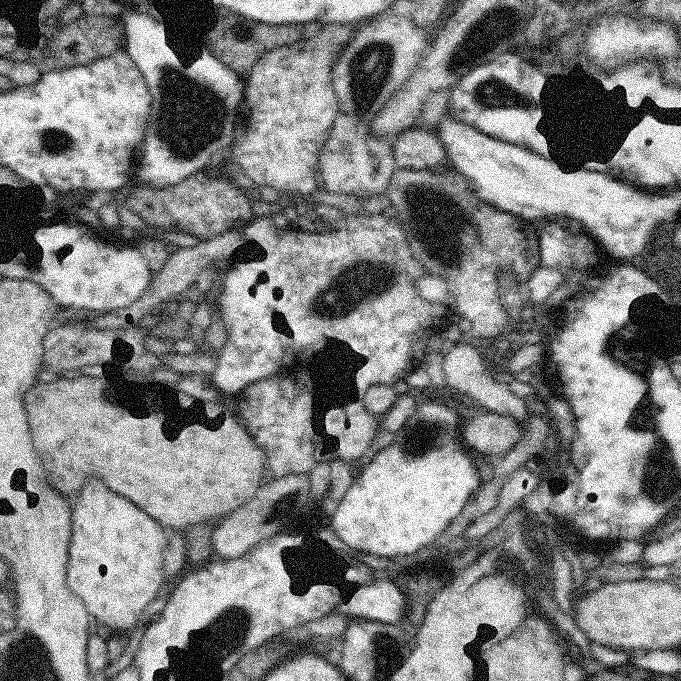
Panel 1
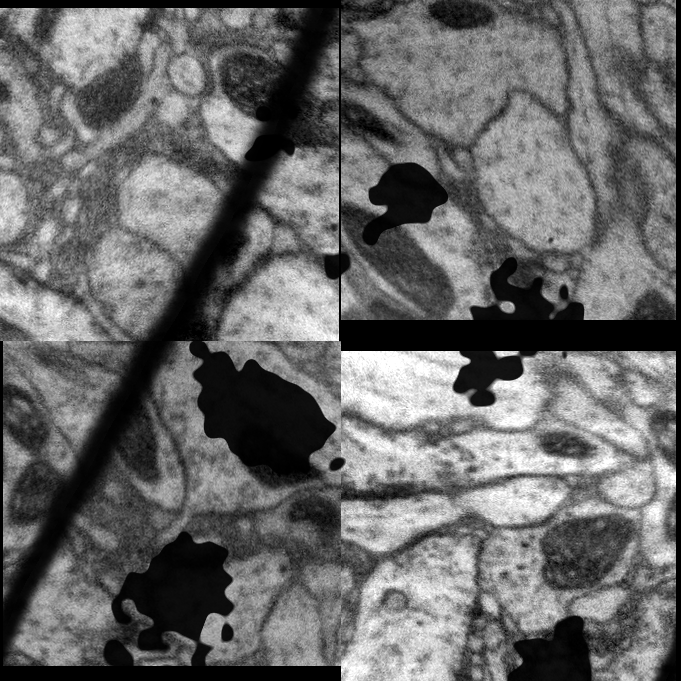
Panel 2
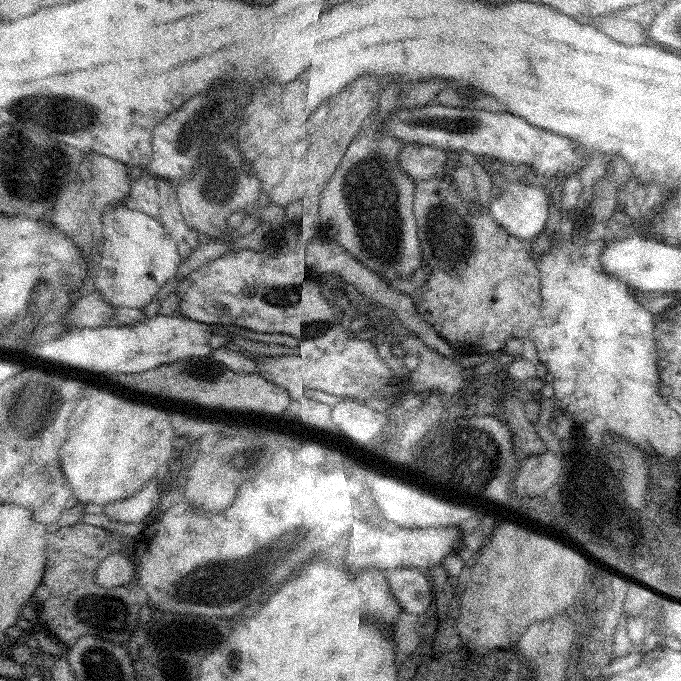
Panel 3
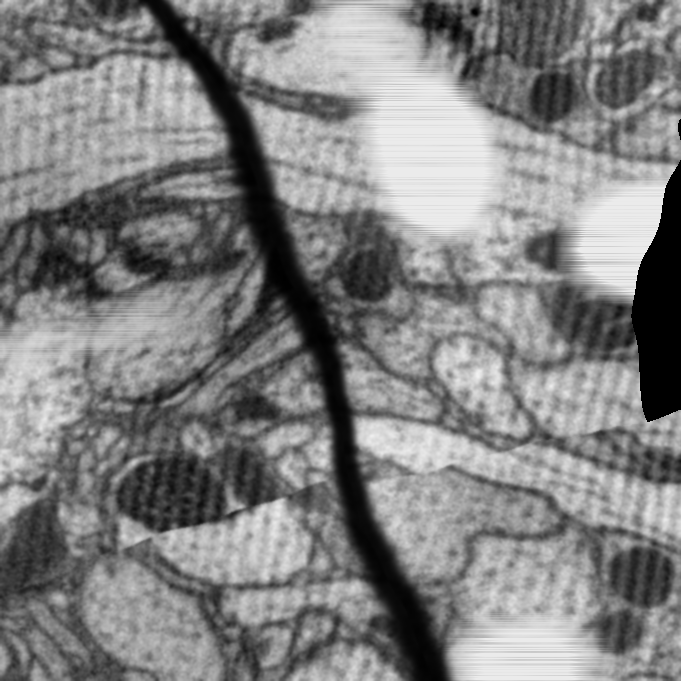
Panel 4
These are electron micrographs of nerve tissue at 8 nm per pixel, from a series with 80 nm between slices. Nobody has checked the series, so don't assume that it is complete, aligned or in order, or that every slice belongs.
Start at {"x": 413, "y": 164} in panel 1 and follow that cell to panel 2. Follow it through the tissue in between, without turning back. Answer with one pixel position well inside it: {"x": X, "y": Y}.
{"x": 632, "y": 488}

